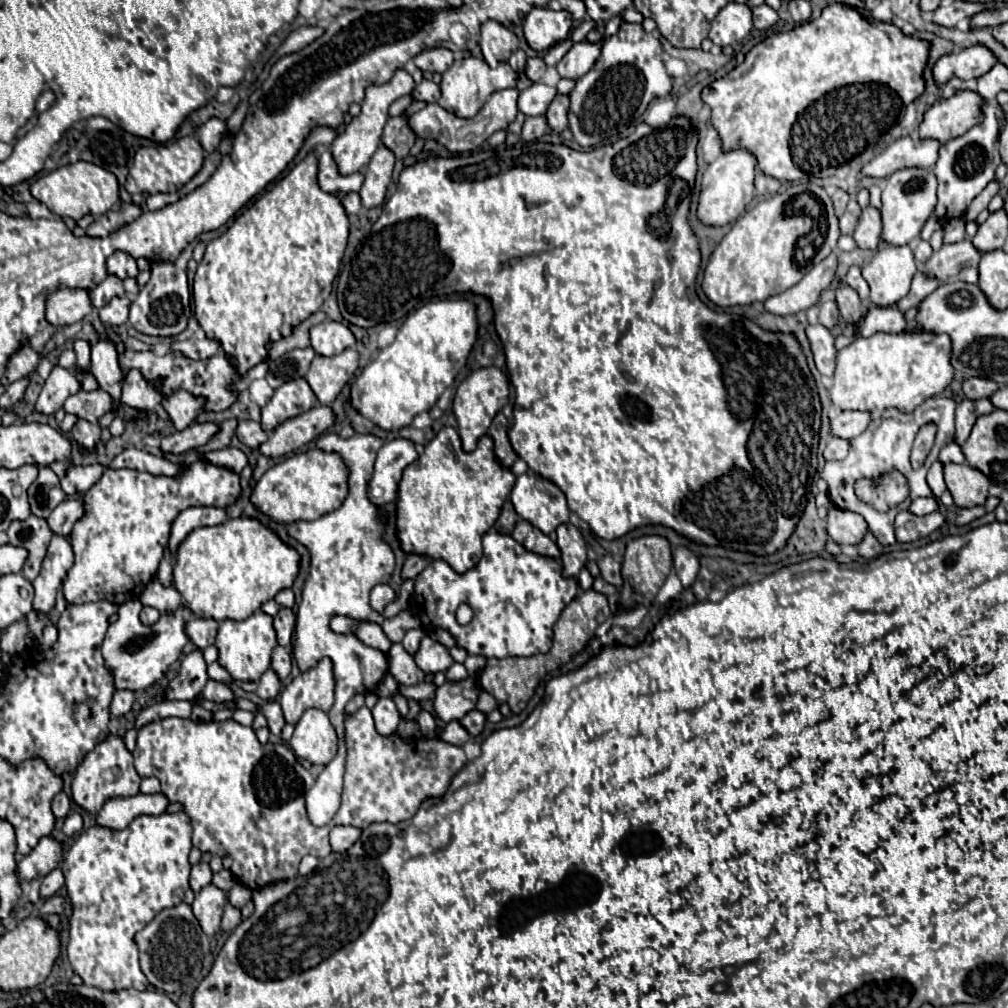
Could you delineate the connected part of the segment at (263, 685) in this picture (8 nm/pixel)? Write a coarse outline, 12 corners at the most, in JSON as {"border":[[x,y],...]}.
{"border":[[273,669],[259,681],[257,695],[273,701],[281,691],[281,681]]}

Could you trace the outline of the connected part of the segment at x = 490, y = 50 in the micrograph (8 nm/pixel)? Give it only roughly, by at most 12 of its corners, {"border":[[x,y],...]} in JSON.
{"border":[[489,20],[481,26],[479,45],[495,68],[518,49],[509,28]]}

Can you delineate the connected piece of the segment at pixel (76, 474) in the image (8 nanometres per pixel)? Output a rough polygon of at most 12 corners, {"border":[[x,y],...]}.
{"border":[[103,465],[69,467],[61,477],[67,495],[83,493],[99,481]]}

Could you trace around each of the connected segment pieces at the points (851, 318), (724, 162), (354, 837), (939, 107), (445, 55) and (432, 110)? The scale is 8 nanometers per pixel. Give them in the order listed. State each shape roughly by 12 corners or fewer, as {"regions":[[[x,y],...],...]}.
{"regions":[[[841,285],[835,291],[839,313],[847,323],[861,319],[859,295]],[[745,149],[703,173],[699,221],[723,227],[755,197],[757,161]],[[353,825],[331,829],[333,853],[345,853],[361,837]],[[961,91],[925,111],[919,139],[941,145],[981,121],[983,97]],[[443,47],[425,49],[413,57],[421,71],[439,71],[453,63]],[[519,89],[495,91],[471,119],[437,103],[409,117],[453,153],[481,147],[517,115]]]}

